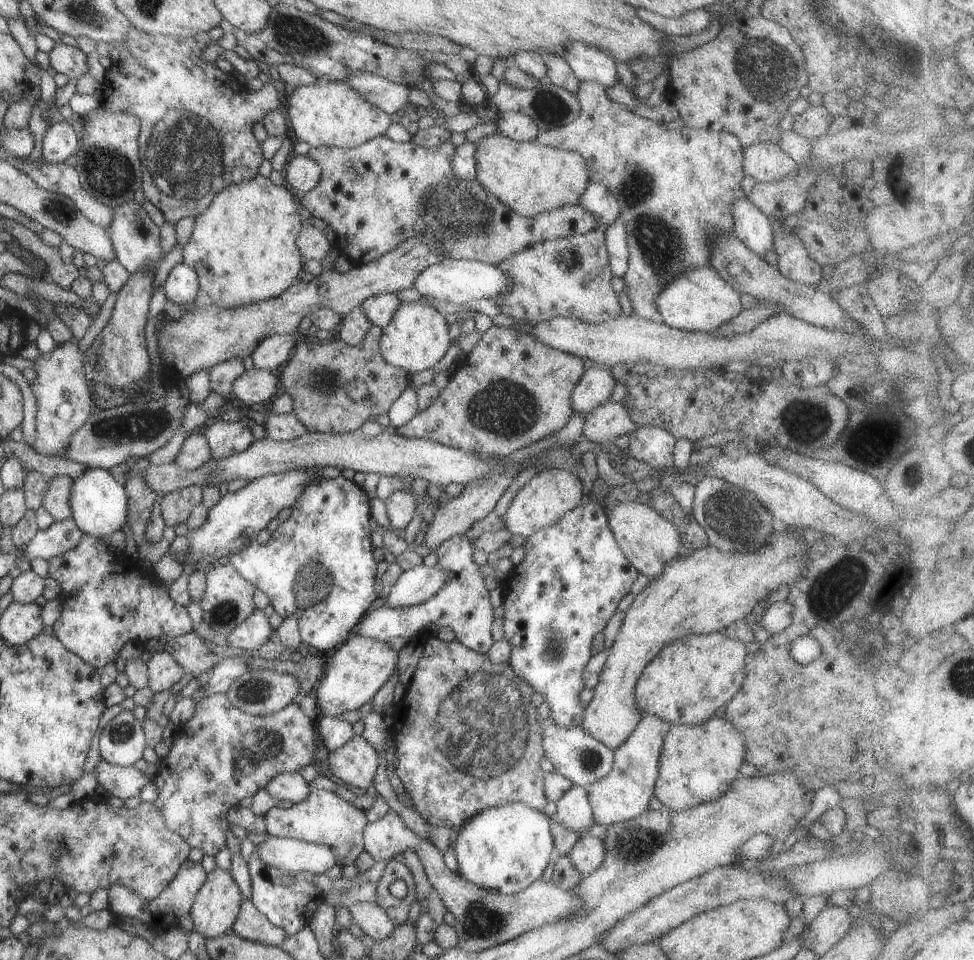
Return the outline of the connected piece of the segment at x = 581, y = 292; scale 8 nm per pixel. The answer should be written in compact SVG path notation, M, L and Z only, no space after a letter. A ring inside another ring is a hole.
M599 225L580 235L536 242L497 263L495 266L512 279L510 292L493 298L501 314L529 323L567 317L595 324L621 315L617 294L609 284L612 276L603 232Z

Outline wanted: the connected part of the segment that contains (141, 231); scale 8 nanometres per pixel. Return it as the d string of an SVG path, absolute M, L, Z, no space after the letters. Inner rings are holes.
M131 199L116 206L112 210L112 219L106 226L105 232L115 251L116 261L125 267L129 275L141 267L155 274L159 261L165 253L159 247L159 227L151 221L143 205Z

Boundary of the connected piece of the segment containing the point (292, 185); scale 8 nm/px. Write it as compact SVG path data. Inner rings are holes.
M291 154L283 168L283 183L293 195L300 197L311 190L320 177L320 166L307 155Z

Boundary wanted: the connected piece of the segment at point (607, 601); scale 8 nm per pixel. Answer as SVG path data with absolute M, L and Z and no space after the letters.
M593 502L586 506L579 504L555 524L538 528L525 538L522 545L525 556L509 570L506 576L507 594L501 604L504 612L501 617L501 640L511 647L507 665L544 698L537 708L538 716L550 716L558 727L581 726L585 706L579 698L579 691L584 689L581 670L592 656L589 649L591 640L597 632L603 632L607 620L616 612L619 600L628 593L638 572L615 542L604 507Z

